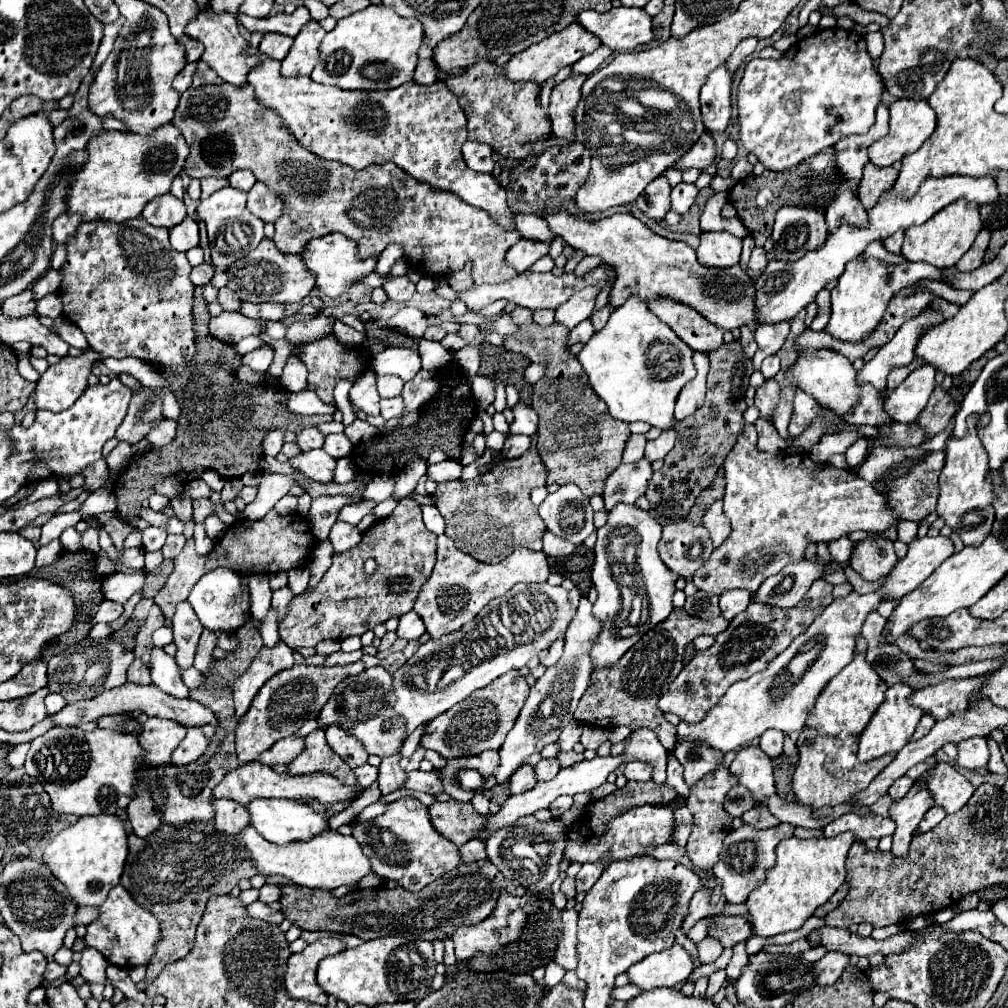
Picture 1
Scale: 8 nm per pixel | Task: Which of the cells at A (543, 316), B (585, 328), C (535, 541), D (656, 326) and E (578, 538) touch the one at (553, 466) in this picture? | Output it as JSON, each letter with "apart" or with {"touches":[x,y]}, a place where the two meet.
{"A":{"touches":[540,324]},"B":{"touches":[567,338]},"C":{"touches":[543,464]},"D":{"touches":[597,393]},"E":{"touches":[579,488]}}

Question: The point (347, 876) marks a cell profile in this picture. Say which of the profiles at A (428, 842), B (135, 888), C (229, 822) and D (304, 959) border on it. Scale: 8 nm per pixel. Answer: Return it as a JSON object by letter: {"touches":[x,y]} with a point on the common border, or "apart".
{"A":{"touches":[363,852]},"B":{"touches":[248,854]},"C":{"touches":[244,830]},"D":"apart"}

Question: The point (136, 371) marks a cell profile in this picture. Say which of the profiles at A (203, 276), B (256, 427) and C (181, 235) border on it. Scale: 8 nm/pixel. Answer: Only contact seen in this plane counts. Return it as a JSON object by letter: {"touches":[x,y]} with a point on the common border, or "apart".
{"A":"apart","B":{"touches":[163,376]},"C":"apart"}

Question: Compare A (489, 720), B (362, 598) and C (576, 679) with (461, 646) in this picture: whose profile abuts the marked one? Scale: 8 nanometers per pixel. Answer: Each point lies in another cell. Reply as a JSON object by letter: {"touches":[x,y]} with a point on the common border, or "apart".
{"A":{"touches":[470,694]},"B":"apart","C":{"touches":[570,622]}}

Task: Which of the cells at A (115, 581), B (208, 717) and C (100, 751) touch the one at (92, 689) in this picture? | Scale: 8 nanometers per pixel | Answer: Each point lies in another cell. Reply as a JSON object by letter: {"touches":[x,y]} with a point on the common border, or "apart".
{"A":"apart","B":{"touches":[98,694]},"C":"apart"}

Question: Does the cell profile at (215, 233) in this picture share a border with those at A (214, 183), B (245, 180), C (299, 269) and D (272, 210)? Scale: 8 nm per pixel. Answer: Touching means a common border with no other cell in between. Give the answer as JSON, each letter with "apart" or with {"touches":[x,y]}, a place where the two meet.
{"A":{"touches":[214,192]},"B":{"touches":[237,188]},"C":{"touches":[245,255]},"D":{"touches":[251,211]}}

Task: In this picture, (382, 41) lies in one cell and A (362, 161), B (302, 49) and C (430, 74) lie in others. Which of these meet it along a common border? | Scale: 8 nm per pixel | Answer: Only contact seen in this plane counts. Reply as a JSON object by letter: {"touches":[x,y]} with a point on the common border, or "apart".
{"A":{"touches":[359,89]},"B":{"touches":[318,53]},"C":{"touches":[415,69]}}

